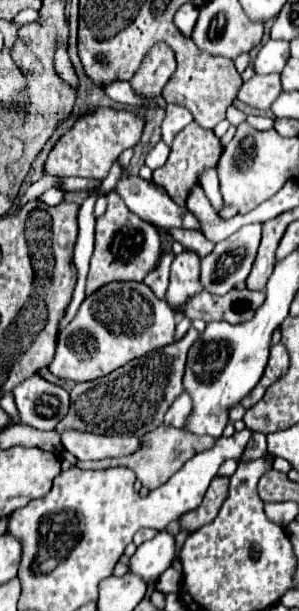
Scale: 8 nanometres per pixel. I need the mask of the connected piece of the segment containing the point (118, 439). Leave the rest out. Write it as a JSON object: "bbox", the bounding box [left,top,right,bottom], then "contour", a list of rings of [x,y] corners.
{"bbox":[62,430,140,460],"contour":[[[64,430],[62,446],[76,460],[102,460],[128,456],[138,450],[140,439],[132,434],[100,435],[80,430]]]}

